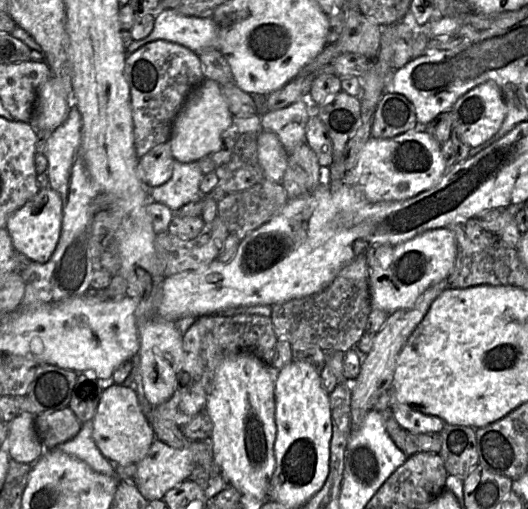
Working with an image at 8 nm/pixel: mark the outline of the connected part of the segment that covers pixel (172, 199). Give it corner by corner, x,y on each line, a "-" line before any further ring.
174,159
171,178
162,185
149,188
150,200
177,212
185,204
205,196
199,188
203,176
198,162
182,163

